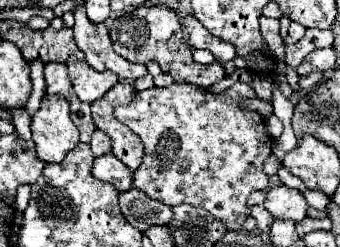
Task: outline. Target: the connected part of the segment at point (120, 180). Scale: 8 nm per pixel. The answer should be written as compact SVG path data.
M103 154L93 160L91 172L95 178L103 182L111 182L119 192L125 192L133 186L133 174L129 168L125 168L123 162L119 162L113 154Z

